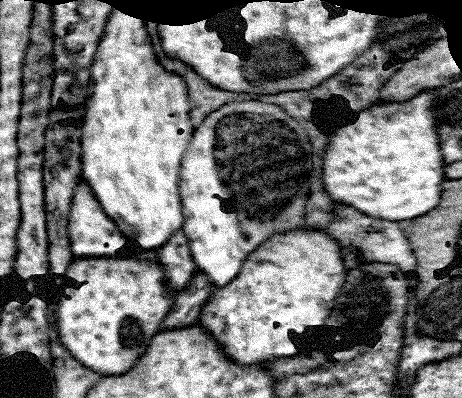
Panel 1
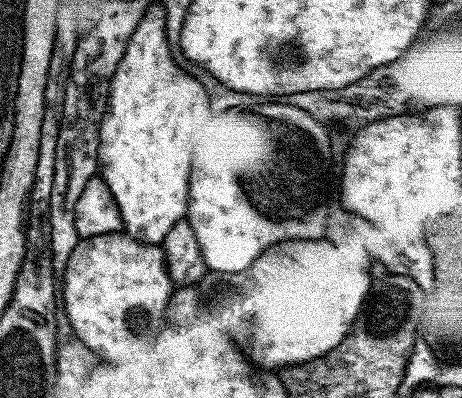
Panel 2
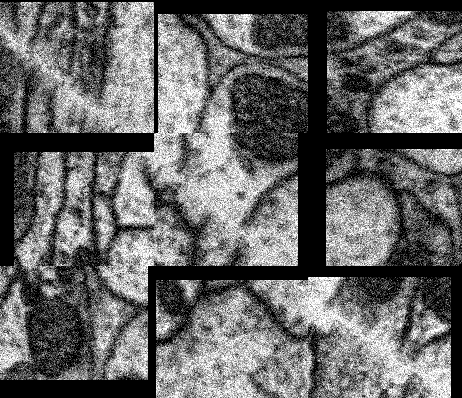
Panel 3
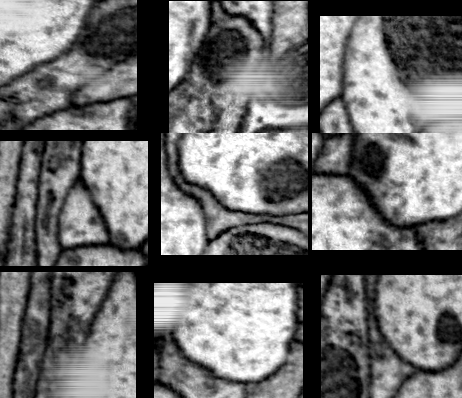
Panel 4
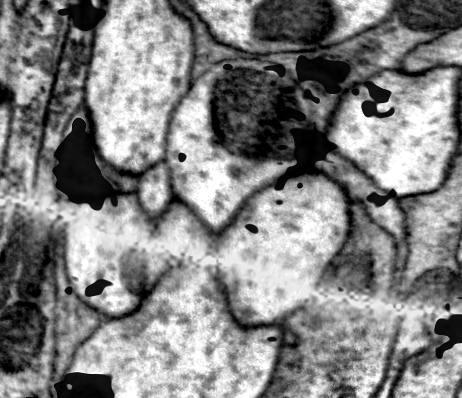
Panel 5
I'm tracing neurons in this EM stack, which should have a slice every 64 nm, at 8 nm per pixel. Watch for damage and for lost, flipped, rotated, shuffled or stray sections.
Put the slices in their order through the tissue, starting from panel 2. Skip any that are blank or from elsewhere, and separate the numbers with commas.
2, 4, 1, 3, 5

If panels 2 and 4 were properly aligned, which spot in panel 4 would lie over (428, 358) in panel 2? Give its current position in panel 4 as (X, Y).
(261, 106)

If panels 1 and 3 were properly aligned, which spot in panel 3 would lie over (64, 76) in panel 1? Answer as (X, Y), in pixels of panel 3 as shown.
(79, 32)

